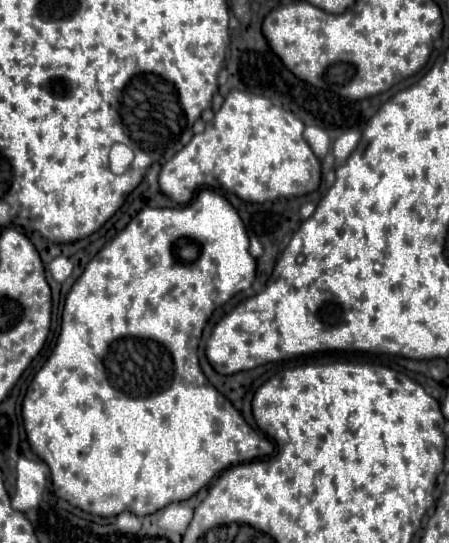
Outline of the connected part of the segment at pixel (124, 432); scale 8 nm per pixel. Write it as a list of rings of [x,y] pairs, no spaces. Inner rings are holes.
[[[201,190],[197,198],[183,208],[143,208],[117,234],[117,238],[111,244],[99,250],[99,258],[95,256],[87,264],[85,272],[81,274],[81,278],[73,284],[71,292],[67,294],[65,308],[63,308],[61,334],[55,344],[55,350],[45,362],[45,366],[35,374],[25,394],[25,400],[23,400],[23,424],[25,424],[31,450],[49,466],[55,496],[95,516],[111,518],[121,512],[133,512],[137,516],[147,516],[147,514],[153,514],[165,508],[171,502],[189,500],[227,466],[233,466],[239,462],[251,462],[251,460],[265,458],[275,453],[274,443],[262,433],[253,430],[243,420],[243,416],[235,410],[235,406],[227,402],[227,398],[225,398],[225,412],[223,412],[223,396],[211,384],[207,388],[207,378],[201,372],[199,360],[197,360],[197,346],[199,346],[199,338],[201,338],[201,332],[207,320],[219,306],[223,306],[237,292],[247,290],[253,284],[255,268],[257,268],[255,258],[249,254],[249,236],[245,232],[245,226],[237,210],[229,204],[229,200],[223,194],[215,190]]]

